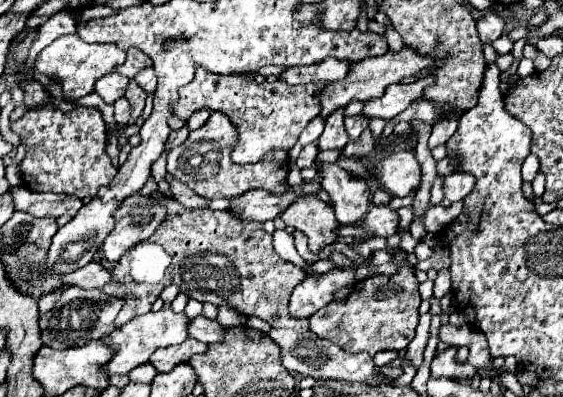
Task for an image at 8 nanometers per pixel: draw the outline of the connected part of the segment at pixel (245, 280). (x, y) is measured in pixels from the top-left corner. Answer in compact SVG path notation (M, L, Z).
M158 191L150 193L150 197L166 209L166 219L150 239L134 245L134 249L122 257L122 265L118 261L112 269L114 285L102 287L104 293L126 301L116 317L116 327L136 315L148 313L152 299L160 295L162 287L176 283L190 299L230 307L246 317L260 317L272 327L308 331L308 319L294 319L288 313L290 293L306 273L274 253L272 235L264 233L260 223L238 221L228 211L190 211L174 197L164 197Z

